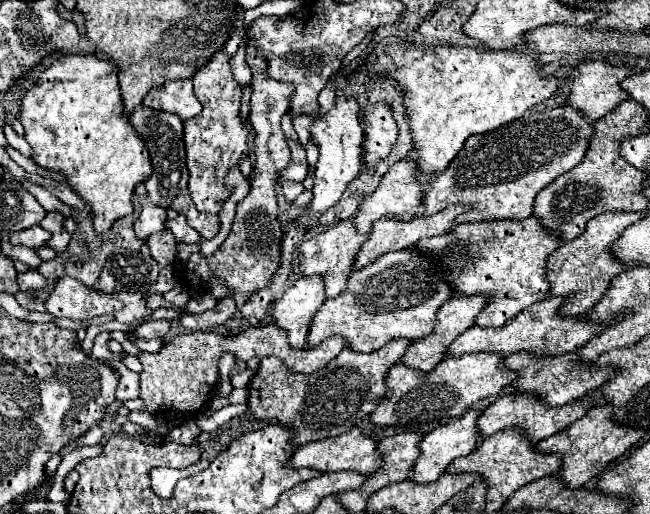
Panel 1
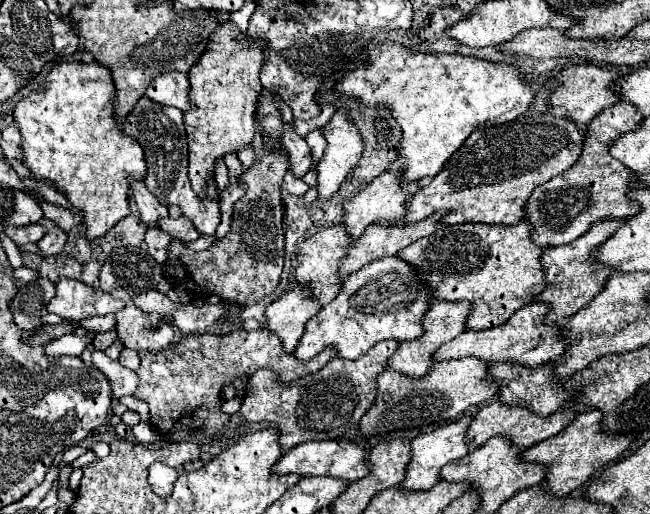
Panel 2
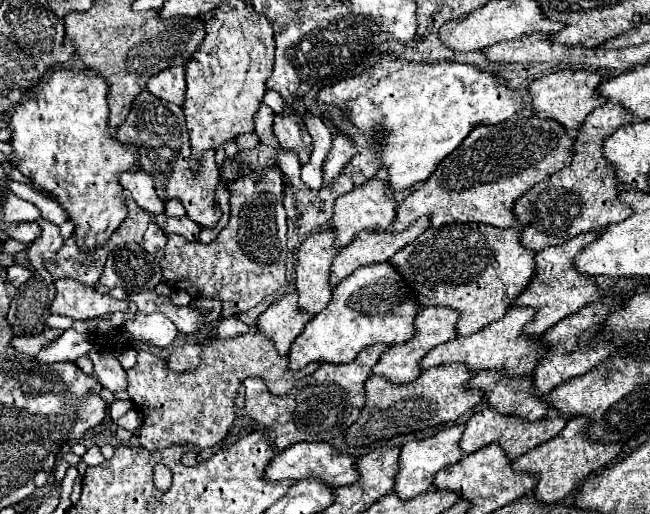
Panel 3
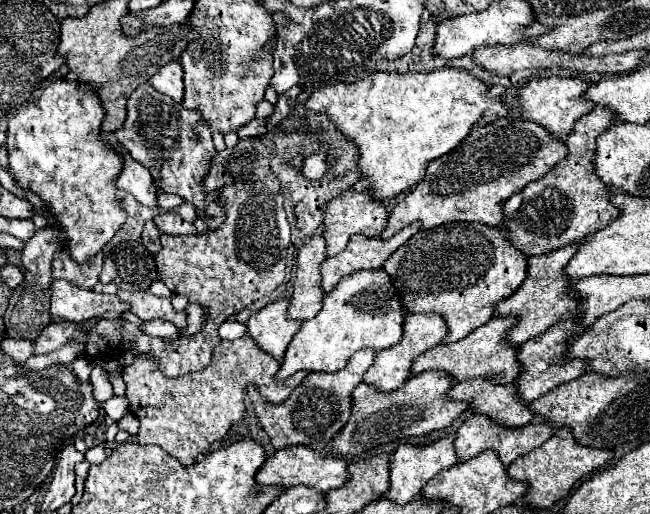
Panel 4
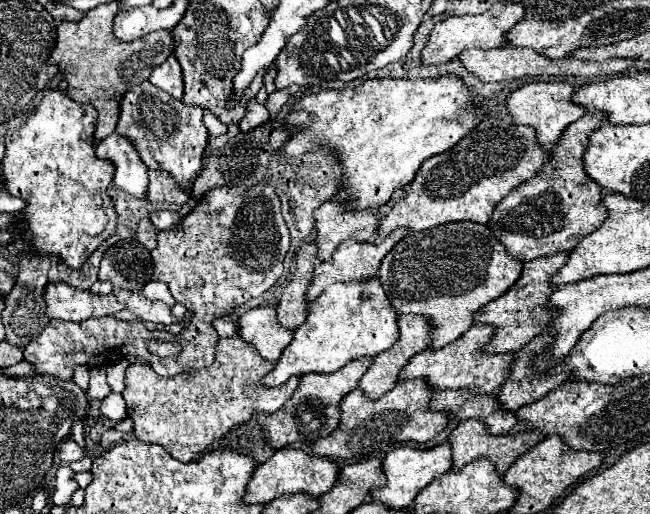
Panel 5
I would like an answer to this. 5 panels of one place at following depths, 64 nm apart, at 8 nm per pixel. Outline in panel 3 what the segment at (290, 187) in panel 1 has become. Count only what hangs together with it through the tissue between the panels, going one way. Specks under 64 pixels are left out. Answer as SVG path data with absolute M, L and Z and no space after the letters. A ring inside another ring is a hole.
M262 104L260 110L254 116L254 122L256 122L256 130L254 132L260 136L260 142L266 144L266 146L272 146L272 148L280 148L280 144L278 144L274 132L272 132L272 124L274 124L272 108ZM280 152L280 158L278 158L278 166L282 168L284 176L286 176L286 182L288 184L294 184L294 190L304 190L308 188L302 178L300 178L300 164L298 164L298 158L294 152Z

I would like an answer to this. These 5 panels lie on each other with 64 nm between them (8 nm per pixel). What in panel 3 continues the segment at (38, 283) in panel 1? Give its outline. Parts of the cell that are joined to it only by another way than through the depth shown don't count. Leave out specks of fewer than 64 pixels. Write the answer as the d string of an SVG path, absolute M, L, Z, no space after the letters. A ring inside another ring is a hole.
M12 264L12 266L8 268L8 278L10 278L10 282L12 282L16 288L18 288L18 286L22 286L30 276L32 276L32 270L28 270L26 266Z

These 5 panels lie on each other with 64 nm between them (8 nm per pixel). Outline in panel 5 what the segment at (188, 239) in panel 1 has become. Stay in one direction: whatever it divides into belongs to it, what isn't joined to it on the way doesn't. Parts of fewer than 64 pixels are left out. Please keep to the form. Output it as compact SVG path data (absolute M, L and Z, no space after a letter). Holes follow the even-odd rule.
M160 210L160 212L150 214L150 220L158 230L172 230L180 224L180 214L170 212L170 210Z

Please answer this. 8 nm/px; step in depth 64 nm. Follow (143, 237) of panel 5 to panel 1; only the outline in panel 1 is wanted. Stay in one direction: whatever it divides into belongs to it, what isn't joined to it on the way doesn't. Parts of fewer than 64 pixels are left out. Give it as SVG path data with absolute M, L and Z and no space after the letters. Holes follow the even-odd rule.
M170 232L154 234L154 236L148 240L148 248L150 248L152 258L154 258L160 266L172 264L174 258L176 258L176 238L174 238Z

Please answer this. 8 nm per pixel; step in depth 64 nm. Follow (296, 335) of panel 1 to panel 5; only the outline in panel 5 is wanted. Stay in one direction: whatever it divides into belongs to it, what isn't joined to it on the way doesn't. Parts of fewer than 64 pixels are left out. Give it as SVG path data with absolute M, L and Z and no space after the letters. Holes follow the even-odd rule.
M276 304L244 312L238 322L238 334L250 342L266 360L278 360L284 346L290 344L294 330L276 324Z

